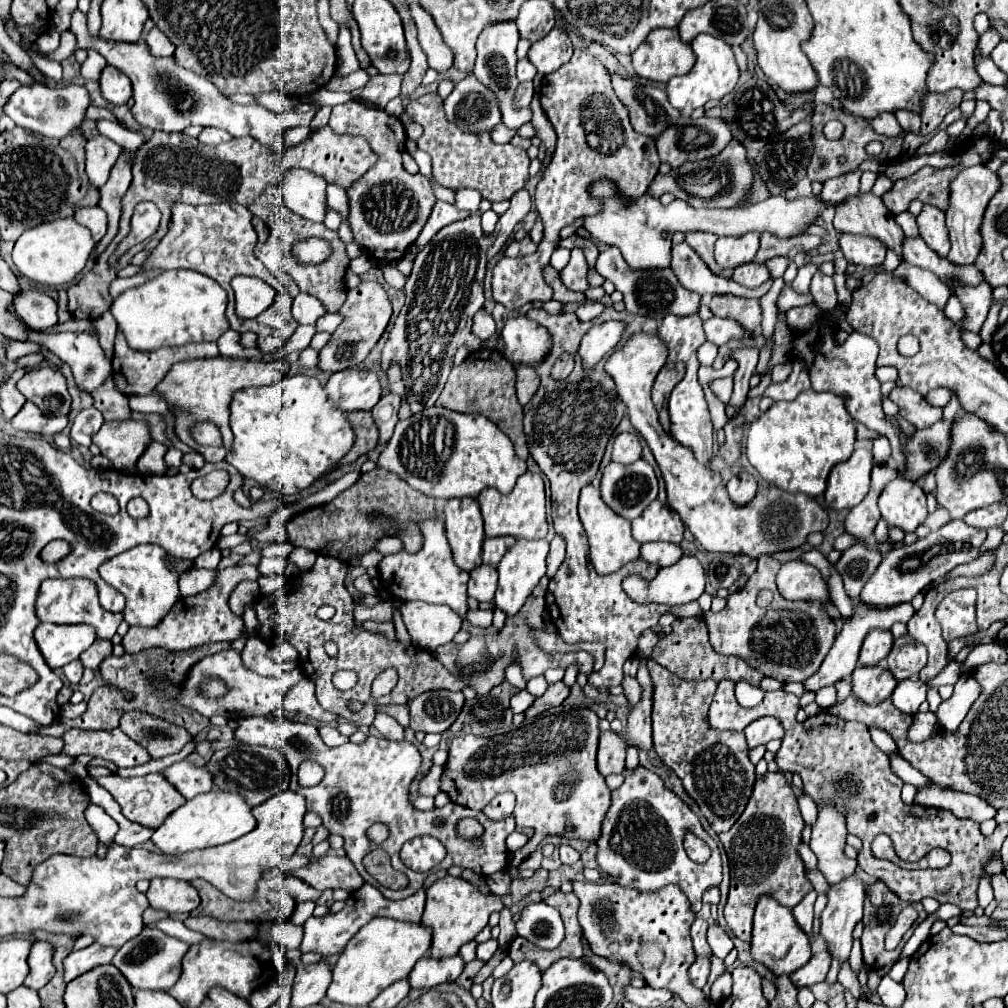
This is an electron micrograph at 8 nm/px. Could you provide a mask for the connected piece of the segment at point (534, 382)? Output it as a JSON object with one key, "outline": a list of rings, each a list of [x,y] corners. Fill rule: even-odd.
{"outline":[[[517,367],[517,397],[521,405],[527,405],[531,397],[539,391],[539,375],[529,367]]]}

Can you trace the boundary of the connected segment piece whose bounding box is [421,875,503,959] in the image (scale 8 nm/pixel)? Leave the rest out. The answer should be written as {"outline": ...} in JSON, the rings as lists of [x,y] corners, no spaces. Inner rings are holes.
{"outline":[[[447,875],[445,879],[435,881],[427,889],[427,903],[423,913],[423,927],[429,927],[433,931],[433,943],[431,943],[431,957],[453,957],[457,955],[459,947],[473,941],[475,935],[487,925],[487,919],[493,911],[501,911],[503,903],[497,895],[483,895],[479,893],[469,881],[457,879]]]}

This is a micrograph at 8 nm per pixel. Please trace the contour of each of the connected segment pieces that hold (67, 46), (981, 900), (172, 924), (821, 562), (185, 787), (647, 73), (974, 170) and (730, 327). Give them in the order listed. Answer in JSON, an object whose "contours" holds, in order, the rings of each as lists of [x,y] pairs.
{"contours":[[[[67,29],[67,31],[61,33],[61,45],[59,45],[59,49],[53,51],[53,53],[49,53],[47,57],[49,57],[49,59],[55,59],[55,61],[63,61],[63,59],[67,59],[67,57],[75,51],[75,47],[77,47],[77,39],[75,39],[75,35]]],[[[986,875],[981,877],[978,884],[978,905],[985,909],[994,899],[993,890],[991,887],[991,876]]],[[[171,917],[161,919],[155,927],[157,927],[157,929],[161,929],[163,933],[171,935],[171,937],[177,937],[177,939],[181,939],[181,941],[189,943],[189,945],[195,945],[195,943],[201,943],[201,941],[205,941],[205,939],[207,939],[203,933],[191,931],[191,929],[187,929],[187,927],[183,925],[183,921],[177,921],[177,919],[171,919]]],[[[817,549],[803,551],[801,559],[803,559],[803,561],[807,561],[807,563],[811,563],[811,565],[815,565],[815,567],[823,573],[823,577],[825,577],[825,581],[827,581],[827,577],[829,577],[829,563],[827,563],[827,559],[825,559]]],[[[181,761],[175,763],[167,769],[161,771],[161,775],[185,797],[185,799],[193,799],[195,795],[207,793],[213,789],[211,777],[207,775],[207,771],[203,771],[203,767],[197,767],[189,761]]],[[[677,29],[651,31],[631,59],[637,75],[659,83],[667,83],[675,75],[685,75],[695,63],[691,47],[679,39]]],[[[975,165],[969,169],[963,169],[957,179],[951,185],[951,203],[945,211],[947,215],[947,229],[951,237],[951,251],[947,259],[951,259],[957,265],[971,265],[975,261],[975,255],[979,253],[981,239],[979,239],[979,223],[983,217],[983,211],[989,203],[989,199],[1001,189],[1001,179],[997,173],[991,173],[985,165]]],[[[713,317],[705,321],[703,329],[705,329],[707,341],[715,345],[725,345],[729,341],[745,341],[755,335],[753,331],[741,327],[735,319],[721,319],[721,317]]]]}

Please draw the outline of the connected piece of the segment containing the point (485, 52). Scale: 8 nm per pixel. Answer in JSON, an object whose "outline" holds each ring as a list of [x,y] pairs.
{"outline":[[[497,21],[497,23],[487,25],[477,39],[477,61],[475,61],[475,69],[473,69],[475,77],[497,93],[497,97],[503,105],[503,123],[511,129],[519,129],[523,123],[531,121],[531,109],[529,107],[527,109],[513,109],[513,103],[511,103],[513,91],[519,85],[519,81],[515,77],[517,41],[519,41],[519,33],[515,27],[515,21]]]}

